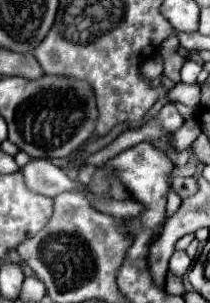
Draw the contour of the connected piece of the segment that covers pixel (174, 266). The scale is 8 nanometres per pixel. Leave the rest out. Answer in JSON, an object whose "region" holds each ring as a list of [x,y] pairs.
{"region":[[[176,250],[169,261],[169,270],[178,278],[182,277],[187,273],[192,259],[189,258],[185,251]]]}

